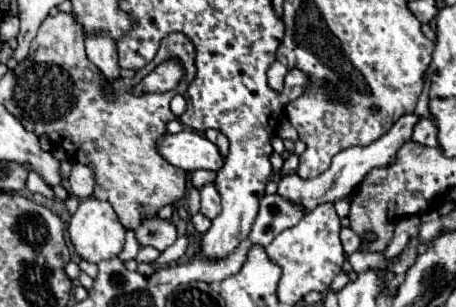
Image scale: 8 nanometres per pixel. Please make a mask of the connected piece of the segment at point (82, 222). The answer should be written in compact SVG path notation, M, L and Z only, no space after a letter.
M89 196L89 198L83 198L79 202L79 208L77 212L71 216L71 222L69 222L69 236L71 236L71 242L77 250L77 254L81 258L85 258L87 262L101 262L105 258L113 258L117 256L121 250L123 250L123 242L125 242L125 228L121 226L113 206L109 202L103 202L103 200L97 200L95 196Z

